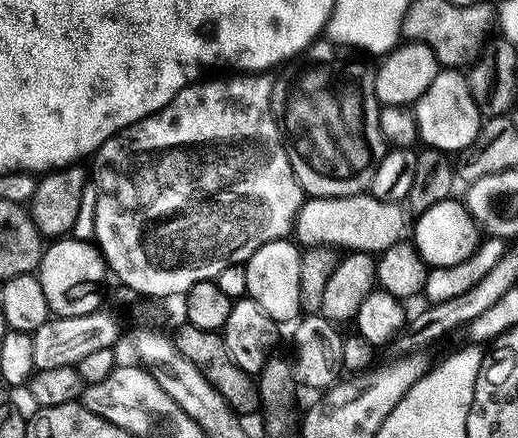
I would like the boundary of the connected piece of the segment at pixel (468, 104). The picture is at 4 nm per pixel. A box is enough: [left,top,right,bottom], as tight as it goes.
[413,69,481,153]

